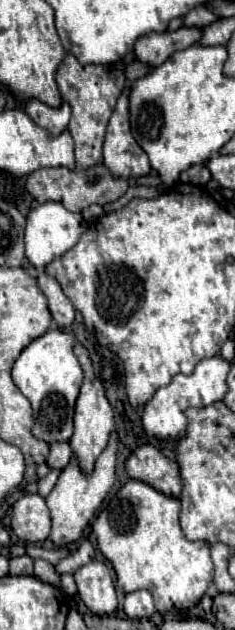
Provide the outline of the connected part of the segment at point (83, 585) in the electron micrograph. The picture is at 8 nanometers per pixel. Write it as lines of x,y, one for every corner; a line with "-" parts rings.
92,560
74,572
78,596
94,614
112,614
118,606
116,588
104,562

